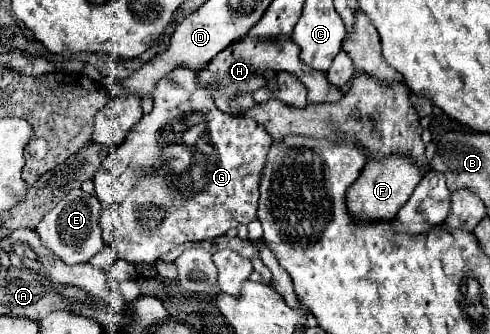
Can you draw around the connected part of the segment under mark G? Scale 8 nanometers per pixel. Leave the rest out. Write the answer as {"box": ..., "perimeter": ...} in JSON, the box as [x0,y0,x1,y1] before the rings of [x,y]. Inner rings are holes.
{"box":[94,67,274,263],"perimeter":[[[180,67],[180,69],[172,71],[170,75],[166,75],[166,77],[158,83],[158,87],[156,87],[156,91],[154,91],[154,109],[152,109],[152,113],[150,113],[150,115],[144,115],[144,117],[138,121],[138,125],[128,133],[126,141],[124,141],[120,147],[116,147],[116,151],[112,151],[112,153],[104,159],[104,163],[100,165],[100,169],[96,171],[94,189],[96,189],[96,197],[98,197],[100,203],[102,203],[102,215],[100,215],[100,219],[98,219],[98,225],[100,225],[100,229],[102,229],[102,239],[104,239],[104,243],[110,243],[110,245],[116,249],[118,257],[124,259],[124,261],[128,261],[128,263],[154,263],[160,255],[168,253],[170,249],[174,249],[174,247],[180,245],[180,243],[188,243],[188,241],[194,241],[194,243],[196,243],[196,241],[214,239],[214,237],[224,235],[228,229],[238,227],[240,223],[248,225],[250,221],[256,219],[258,197],[260,197],[258,185],[260,185],[262,169],[264,169],[264,165],[266,165],[268,149],[272,147],[274,139],[272,139],[272,135],[268,135],[268,133],[264,131],[264,127],[262,127],[260,123],[256,123],[256,121],[252,121],[252,119],[248,119],[248,117],[232,117],[232,115],[228,115],[228,113],[222,113],[222,111],[214,105],[214,99],[212,99],[212,95],[210,95],[210,91],[208,91],[206,87],[198,87],[198,73],[200,73],[200,71],[192,71],[192,69],[182,69],[182,67]],[[188,113],[202,113],[204,119],[206,119],[206,125],[208,125],[208,133],[204,133],[202,139],[200,139],[196,145],[184,145],[184,143],[178,141],[178,139],[174,139],[174,141],[166,139],[168,135],[164,133],[164,129],[166,129],[168,125],[172,125],[174,121],[186,117]]]}

